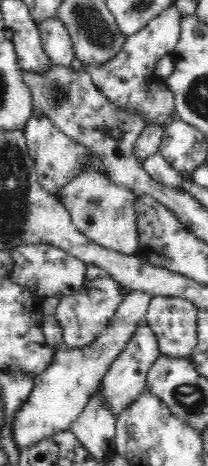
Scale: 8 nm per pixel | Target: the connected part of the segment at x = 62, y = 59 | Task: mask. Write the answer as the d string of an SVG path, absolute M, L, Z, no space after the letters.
M58 17L36 23L40 32L43 50L50 62L69 66L74 59L74 46L66 25Z

